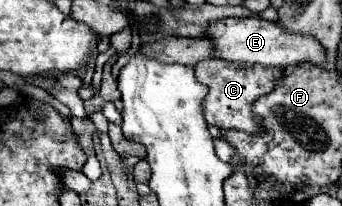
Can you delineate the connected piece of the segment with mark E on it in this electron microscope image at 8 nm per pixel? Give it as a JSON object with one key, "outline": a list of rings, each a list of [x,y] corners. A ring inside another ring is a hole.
{"outline":[[[258,16],[248,18],[226,18],[210,22],[206,28],[206,38],[212,40],[212,56],[222,58],[228,62],[238,62],[242,66],[260,64],[260,66],[288,66],[288,64],[300,64],[300,62],[314,62],[324,64],[326,52],[312,40],[312,36],[288,36],[284,28],[280,28],[276,22],[260,20]]]}

